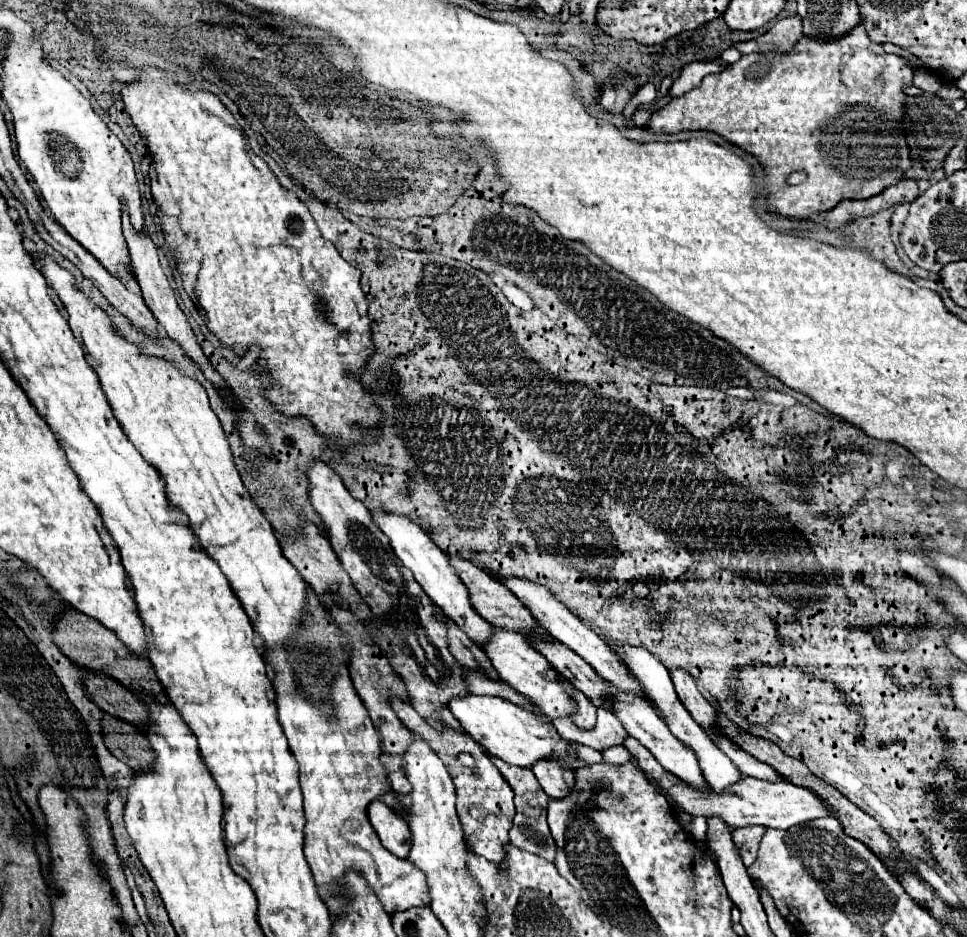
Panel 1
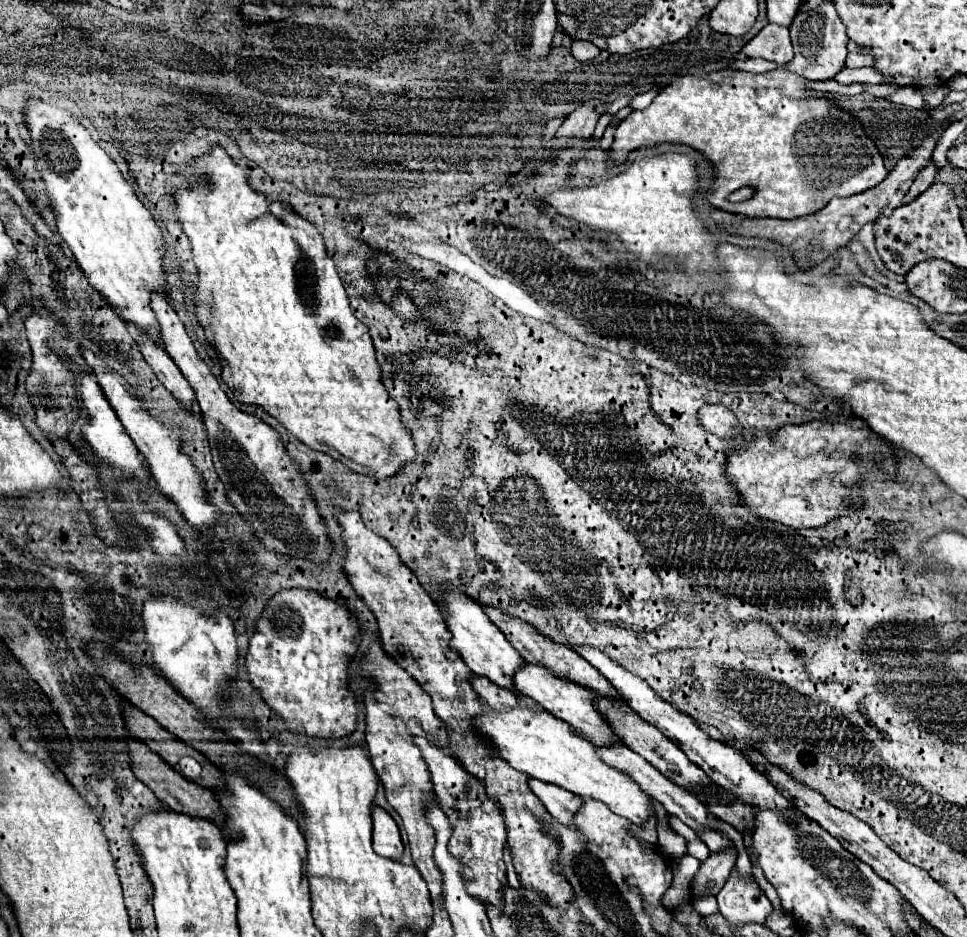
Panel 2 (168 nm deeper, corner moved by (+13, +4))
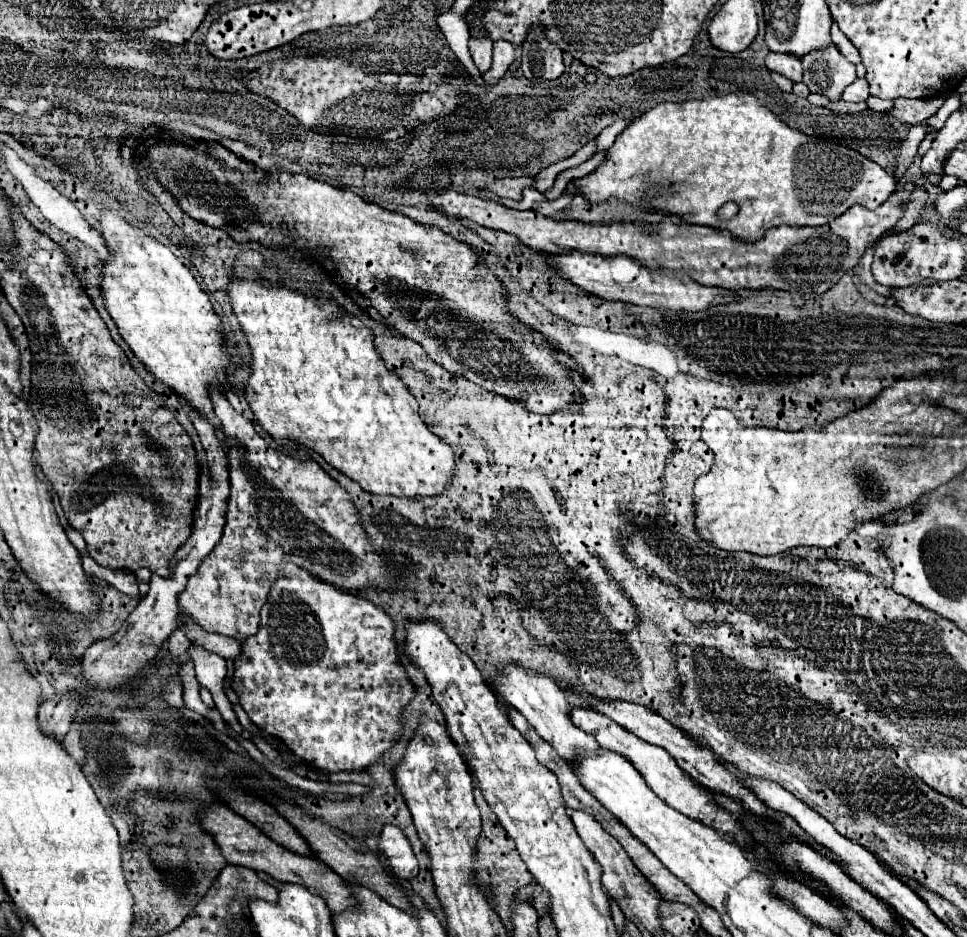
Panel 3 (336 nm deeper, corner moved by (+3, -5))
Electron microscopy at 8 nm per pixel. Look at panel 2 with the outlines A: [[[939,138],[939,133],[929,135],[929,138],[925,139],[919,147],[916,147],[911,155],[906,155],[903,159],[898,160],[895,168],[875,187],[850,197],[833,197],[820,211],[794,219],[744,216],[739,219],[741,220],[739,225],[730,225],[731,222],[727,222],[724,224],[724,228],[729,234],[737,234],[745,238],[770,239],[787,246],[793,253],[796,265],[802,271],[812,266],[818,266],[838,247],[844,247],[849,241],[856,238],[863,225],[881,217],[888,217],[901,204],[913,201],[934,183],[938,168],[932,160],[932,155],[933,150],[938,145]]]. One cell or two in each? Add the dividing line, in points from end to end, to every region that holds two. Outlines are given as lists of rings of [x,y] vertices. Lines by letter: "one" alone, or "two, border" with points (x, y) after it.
A: two, border (931, 160), (912, 180), (903, 195), (903, 203)

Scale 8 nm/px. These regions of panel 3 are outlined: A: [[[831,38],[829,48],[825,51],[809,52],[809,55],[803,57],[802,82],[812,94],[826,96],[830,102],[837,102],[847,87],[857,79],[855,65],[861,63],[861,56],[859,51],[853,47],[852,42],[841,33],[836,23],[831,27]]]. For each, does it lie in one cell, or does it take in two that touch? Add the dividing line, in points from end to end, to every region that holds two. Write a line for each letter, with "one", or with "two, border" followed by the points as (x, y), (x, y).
A: two, border (831, 41), (842, 54), (854, 65)

